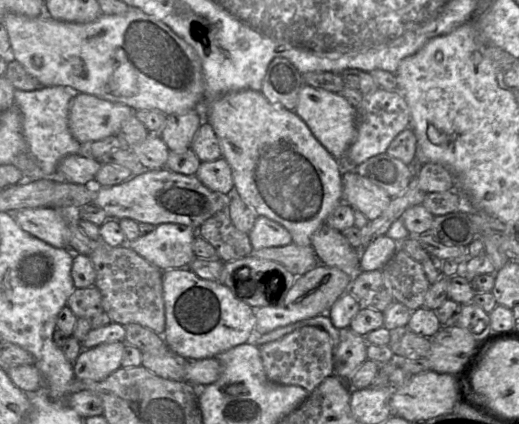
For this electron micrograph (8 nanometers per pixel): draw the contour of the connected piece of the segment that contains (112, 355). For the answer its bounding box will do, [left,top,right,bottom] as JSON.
[73,342,124,381]

